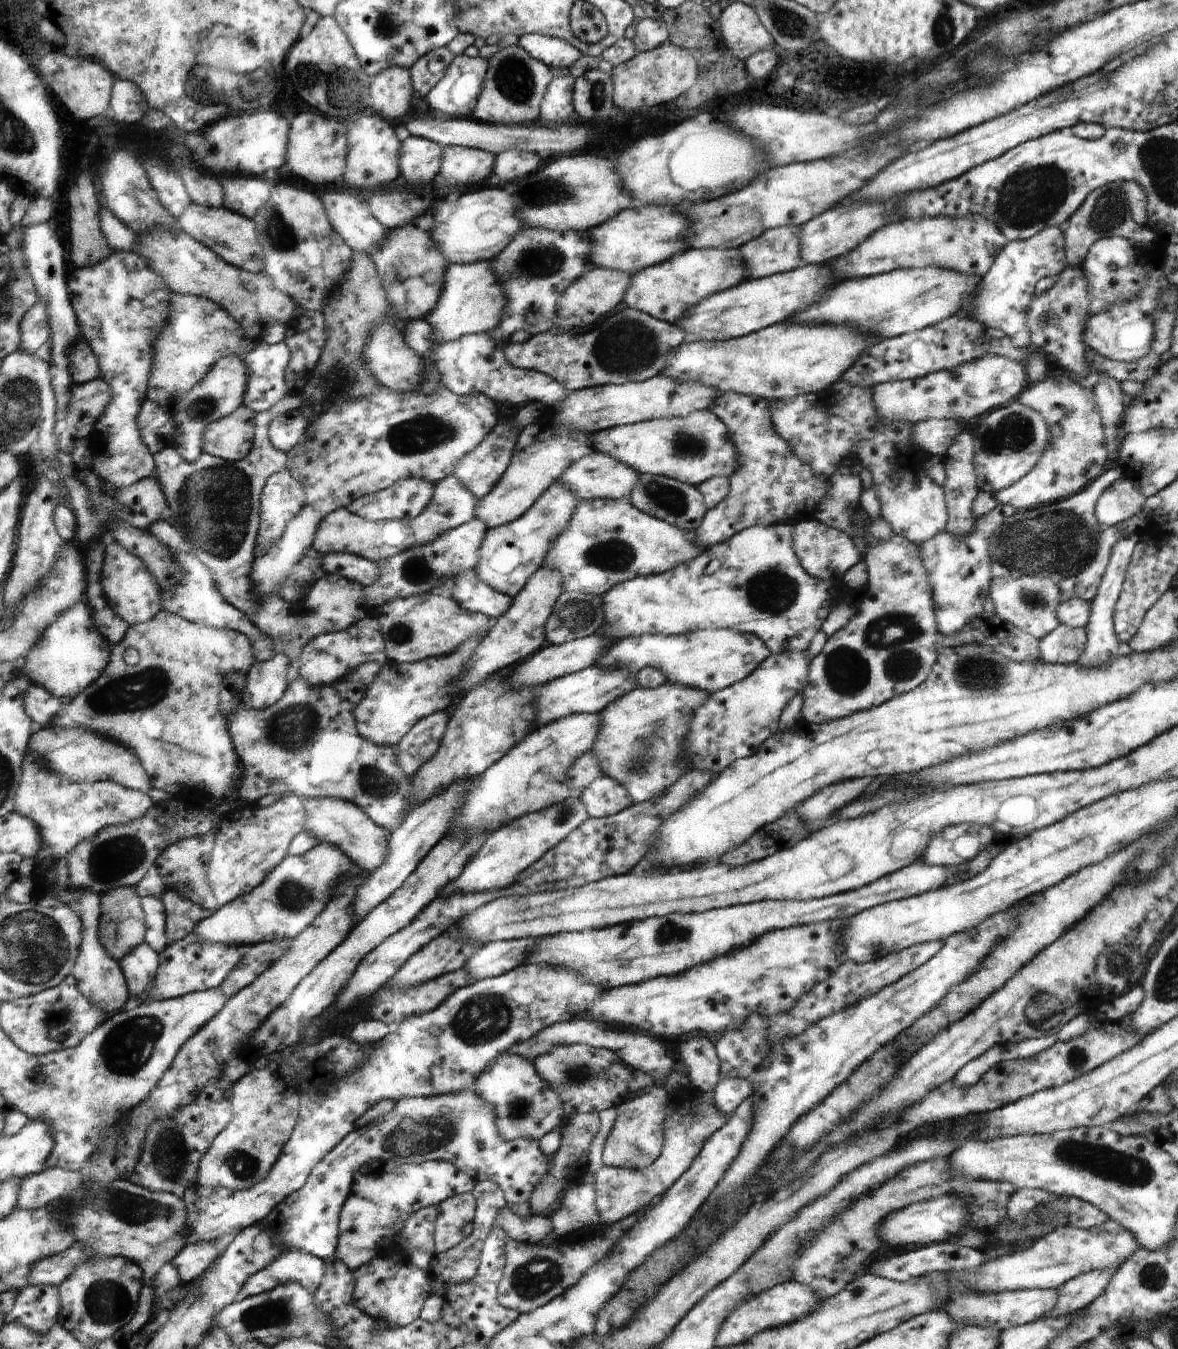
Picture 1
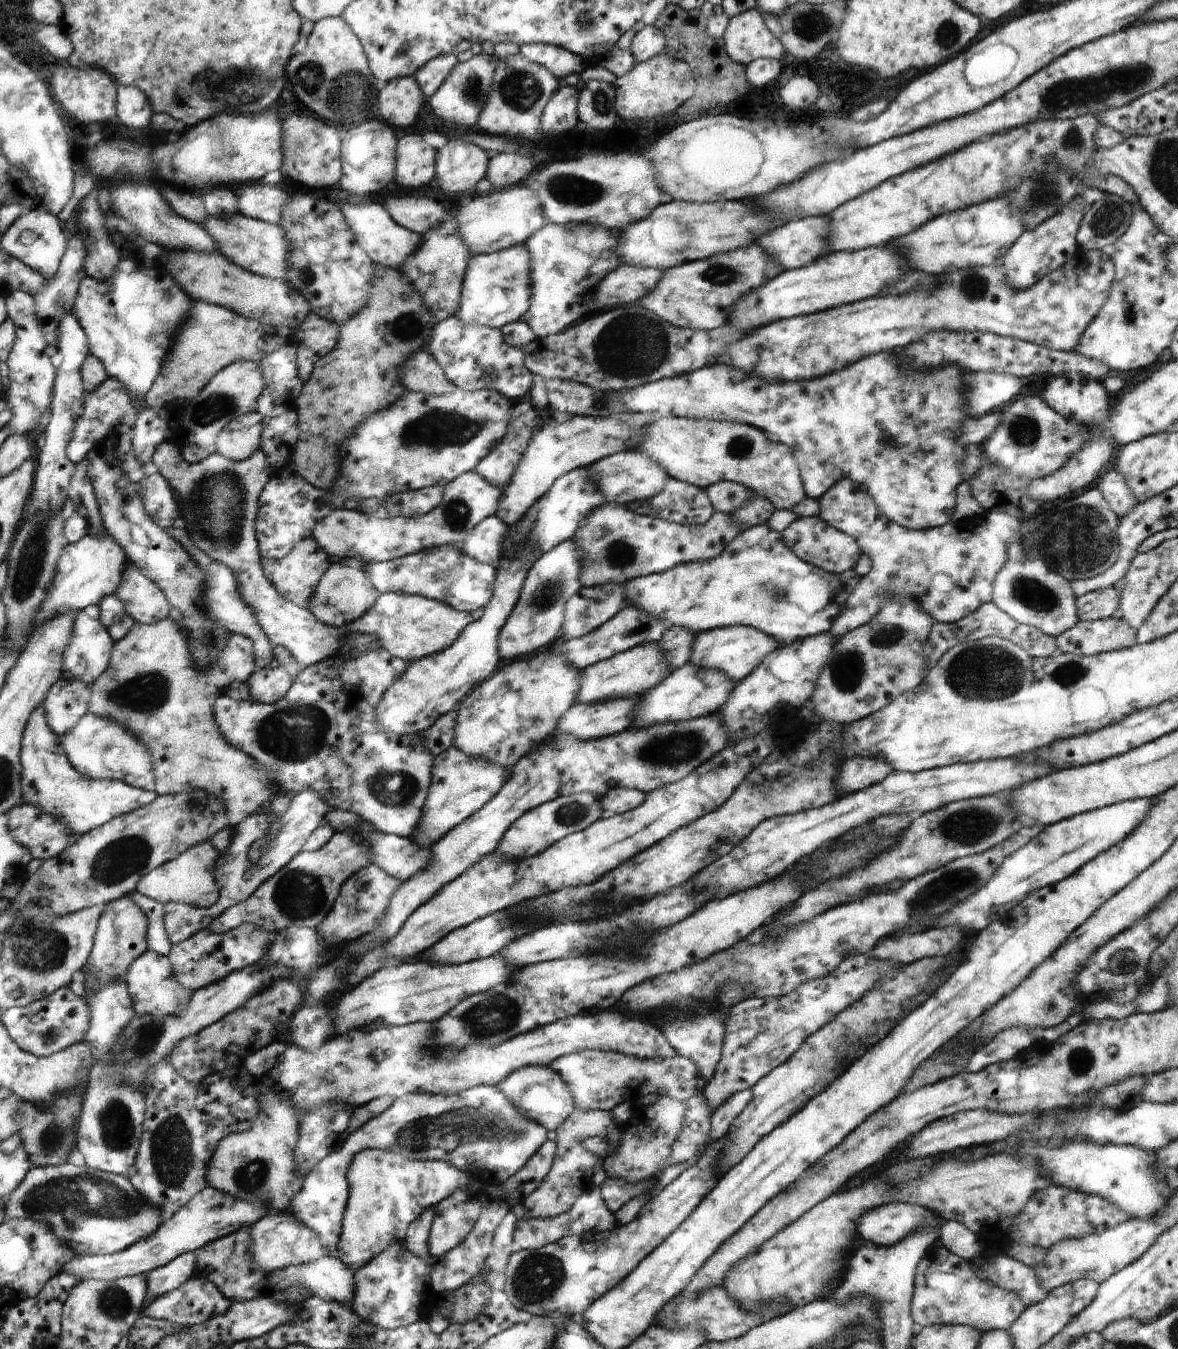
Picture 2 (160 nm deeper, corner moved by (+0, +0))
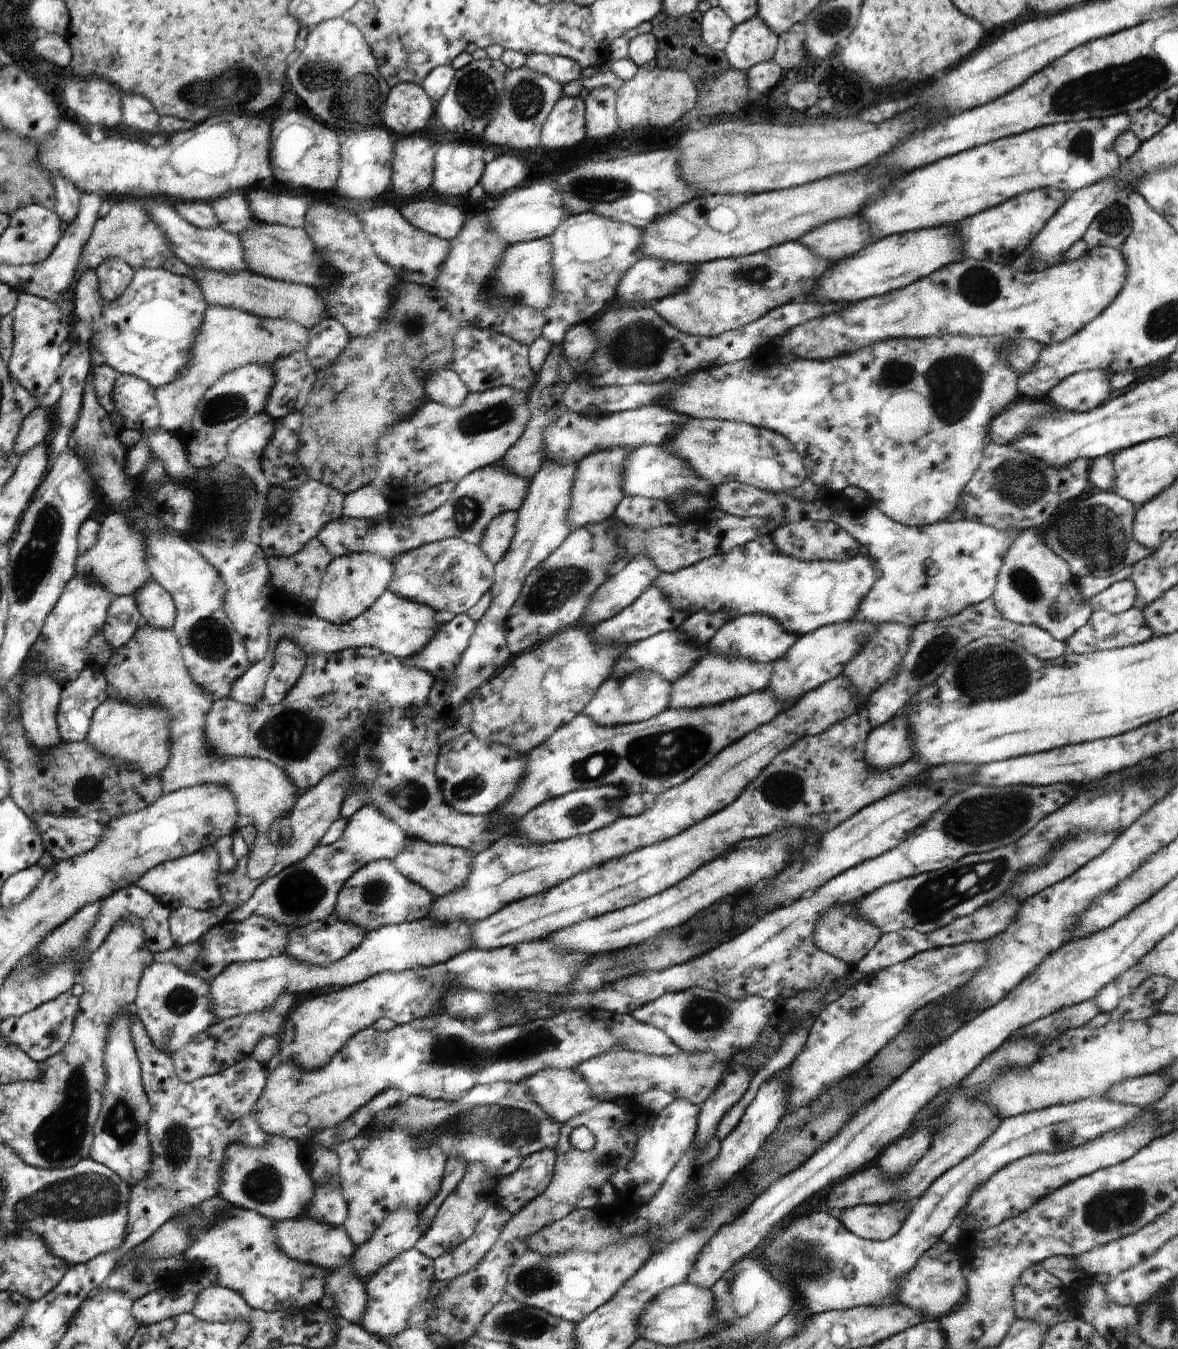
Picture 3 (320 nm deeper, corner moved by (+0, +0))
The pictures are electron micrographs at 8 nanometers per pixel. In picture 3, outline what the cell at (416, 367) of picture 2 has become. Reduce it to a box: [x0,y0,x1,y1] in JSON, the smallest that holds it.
[426,370,470,408]

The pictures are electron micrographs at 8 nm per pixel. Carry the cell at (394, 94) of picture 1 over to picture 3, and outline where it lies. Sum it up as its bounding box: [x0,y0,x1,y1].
[384,83,432,137]

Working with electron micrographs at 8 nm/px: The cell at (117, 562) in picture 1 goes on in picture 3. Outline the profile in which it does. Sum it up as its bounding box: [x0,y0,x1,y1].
[136,580,178,628]

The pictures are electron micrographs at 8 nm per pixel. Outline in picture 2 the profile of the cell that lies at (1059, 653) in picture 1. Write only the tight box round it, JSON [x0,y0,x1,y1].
[1056,615,1136,656]

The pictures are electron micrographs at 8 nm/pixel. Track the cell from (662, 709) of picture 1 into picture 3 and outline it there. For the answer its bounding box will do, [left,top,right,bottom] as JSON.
[666,654,774,711]

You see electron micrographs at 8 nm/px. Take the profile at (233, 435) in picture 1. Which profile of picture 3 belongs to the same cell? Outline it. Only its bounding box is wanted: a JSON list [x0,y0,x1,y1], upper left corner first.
[228,412,275,458]

